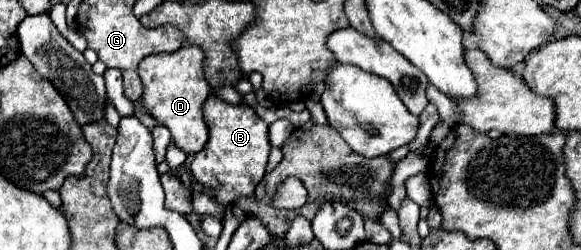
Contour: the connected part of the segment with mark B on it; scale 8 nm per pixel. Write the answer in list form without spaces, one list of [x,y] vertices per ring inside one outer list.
[[[210,95],[204,103],[204,121],[208,125],[208,141],[204,149],[194,155],[194,177],[224,207],[232,205],[238,197],[254,195],[256,185],[266,173],[266,163],[270,155],[268,123],[260,119],[250,105],[232,105],[216,95]]]

